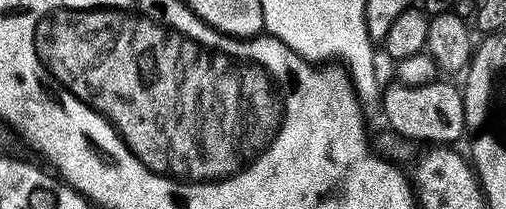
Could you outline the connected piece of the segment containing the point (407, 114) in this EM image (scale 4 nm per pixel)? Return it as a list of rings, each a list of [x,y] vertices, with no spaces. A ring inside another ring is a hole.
[[[400,82],[386,87],[381,93],[379,112],[401,136],[409,140],[426,140],[429,146],[453,146],[456,140],[466,135],[465,97],[462,89],[453,84],[420,84],[411,86]]]

